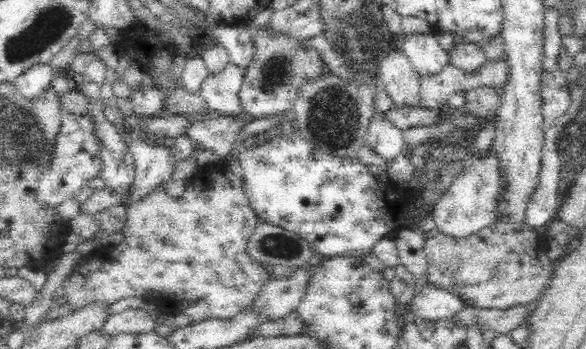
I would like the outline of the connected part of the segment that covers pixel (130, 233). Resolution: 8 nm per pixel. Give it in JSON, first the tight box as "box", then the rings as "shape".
{"box":[64,169,270,322],"shape":[[[229,169],[200,172],[185,183],[185,191],[177,199],[156,187],[148,196],[126,209],[124,235],[118,251],[95,250],[78,263],[64,279],[64,293],[72,308],[86,306],[90,302],[125,302],[127,300],[155,304],[162,312],[174,308],[189,316],[190,322],[208,319],[226,320],[242,312],[258,296],[270,276],[266,266],[248,254],[248,243],[256,225],[258,215],[250,206],[243,191],[242,180]]]}

